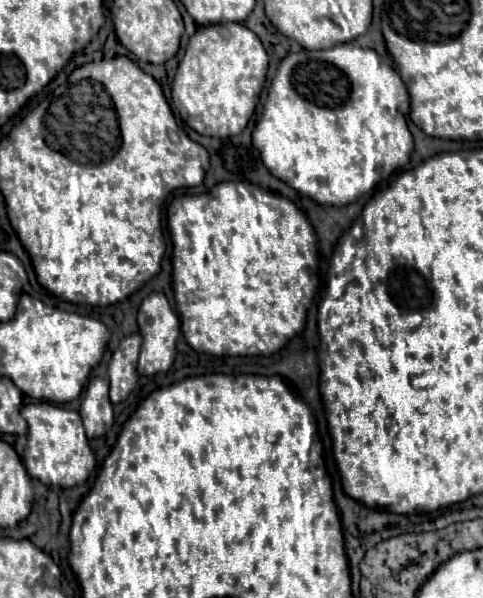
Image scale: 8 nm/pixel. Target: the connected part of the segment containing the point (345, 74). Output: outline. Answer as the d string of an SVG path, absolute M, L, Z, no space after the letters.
M345 42L345 44L333 46L329 50L289 54L287 58L283 58L283 62L281 62L281 66L277 70L277 76L271 82L267 104L265 104L265 110L263 110L263 118L257 122L257 126L253 130L253 146L261 152L261 160L269 168L269 172L273 176L281 178L283 182L287 182L291 188L295 188L297 192L301 192L305 196L311 196L319 204L343 206L343 204L349 204L349 202L357 200L359 196L369 192L375 184L387 180L397 168L401 168L401 166L405 166L407 162L410 162L411 150L413 150L413 136L411 136L411 132L407 128L407 122L405 122L407 112L409 112L409 94L407 94L407 88L405 88L403 80L393 70L393 66L389 66L375 50L361 48L357 44Z

